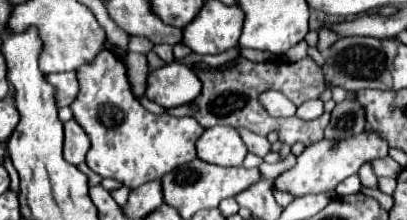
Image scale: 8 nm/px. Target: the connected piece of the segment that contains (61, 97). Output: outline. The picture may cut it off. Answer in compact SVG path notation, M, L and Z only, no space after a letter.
M51 73L51 75L45 75L45 81L49 81L49 85L53 85L55 89L57 107L67 107L77 97L79 85L77 85L75 73Z

